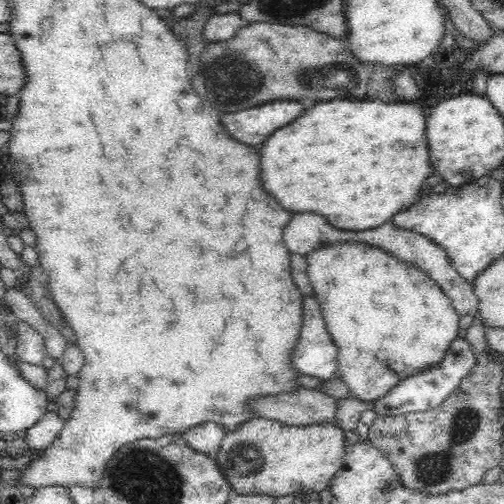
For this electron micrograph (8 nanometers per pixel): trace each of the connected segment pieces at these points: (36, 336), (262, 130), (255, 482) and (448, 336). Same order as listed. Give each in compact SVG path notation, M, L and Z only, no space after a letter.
M26 321L18 322L16 337L18 337L18 342L16 342L15 355L18 356L19 360L34 366L42 365L42 360L47 356L43 337L30 324L27 324Z
M271 102L220 118L222 128L238 142L256 146L262 144L278 128L302 116L304 102Z
M264 417L250 418L236 426L236 430L226 431L220 448L215 454L217 467L229 482L231 492L236 494L262 494L280 498L280 496L300 495L308 498L327 488L338 469L342 468L345 449L344 430L336 422L310 424L310 426L288 426L277 420Z
M334 242L334 244L322 244L320 248L308 252L306 256L307 274L312 284L313 297L320 306L327 332L330 334L333 344L337 348L338 370L337 376L350 389L351 394L362 402L378 401L386 397L406 376L414 376L420 372L426 372L436 367L438 362L442 362L445 353L450 349L452 342L458 337L458 330L461 318L452 307L452 301L442 293L442 289L434 283L424 272L394 258L389 252L384 252L379 248L372 248L369 244L354 244L353 242Z

